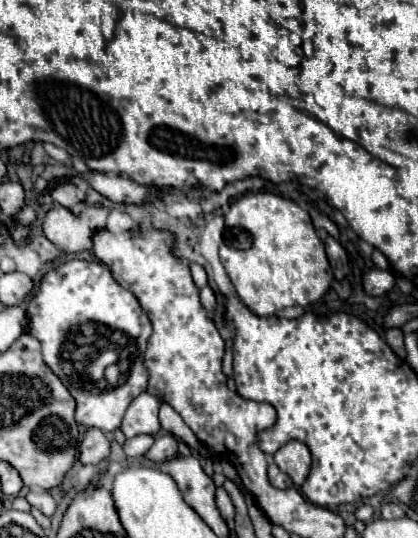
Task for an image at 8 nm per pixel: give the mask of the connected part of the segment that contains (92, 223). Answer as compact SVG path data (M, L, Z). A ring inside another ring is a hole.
M103 205L87 207L81 217L65 207L53 207L43 219L43 235L65 253L89 251L93 247L93 231L103 229L109 209Z

